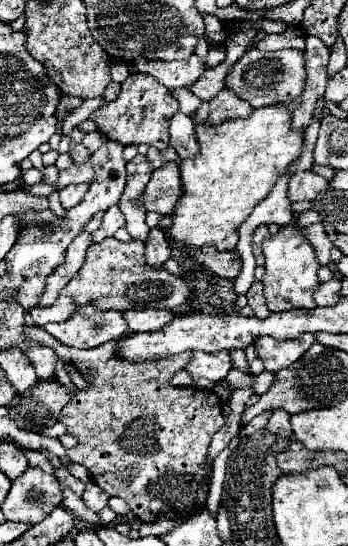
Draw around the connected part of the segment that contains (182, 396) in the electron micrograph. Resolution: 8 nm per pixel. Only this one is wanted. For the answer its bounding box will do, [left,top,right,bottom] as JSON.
[25,325,225,523]

